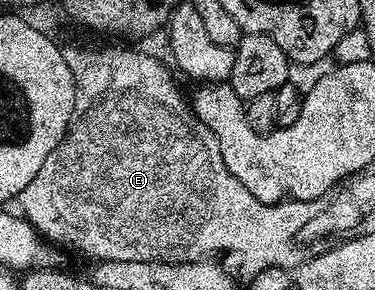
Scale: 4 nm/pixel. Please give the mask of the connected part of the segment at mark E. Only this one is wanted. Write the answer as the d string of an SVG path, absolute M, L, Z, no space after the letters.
M66 47L62 49L62 54L68 63L68 67L72 71L74 82L76 83L76 103L74 104L72 115L70 116L70 125L66 128L66 134L62 136L62 142L48 155L48 159L44 159L44 167L40 167L40 171L36 171L36 177L32 179L32 183L28 183L28 187L24 187L24 191L19 193L16 198L17 204L22 204L22 209L20 209L21 216L25 217L26 220L42 234L43 238L49 239L54 243L63 241L66 245L75 245L80 252L87 253L88 256L94 257L93 259L97 259L98 261L200 261L214 255L210 253L243 253L243 255L255 265L255 270L258 271L273 269L281 266L283 262L285 262L282 260L290 253L290 240L297 235L298 229L299 233L305 230L306 225L318 214L320 208L318 201L289 200L276 205L265 205L262 201L257 201L256 198L230 174L228 167L224 167L224 159L220 155L220 143L216 143L216 135L212 135L212 131L208 131L208 127L204 127L204 123L194 113L191 102L187 100L187 98L186 101L182 98L182 93L178 90L177 83L170 78L171 70L169 68L166 70L156 58L149 57L146 53L137 53L134 49L69 49Z

